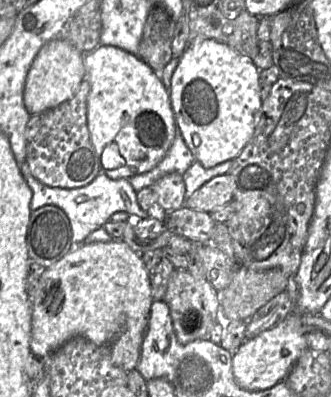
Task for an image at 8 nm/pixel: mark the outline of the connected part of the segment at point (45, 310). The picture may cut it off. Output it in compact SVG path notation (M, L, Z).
M120 239L75 245L56 263L47 267L39 278L39 288L32 302L31 353L44 359L71 338L82 336L97 346L107 345L112 362L129 372L136 368L139 361L153 301L149 277L141 255L129 245Z

